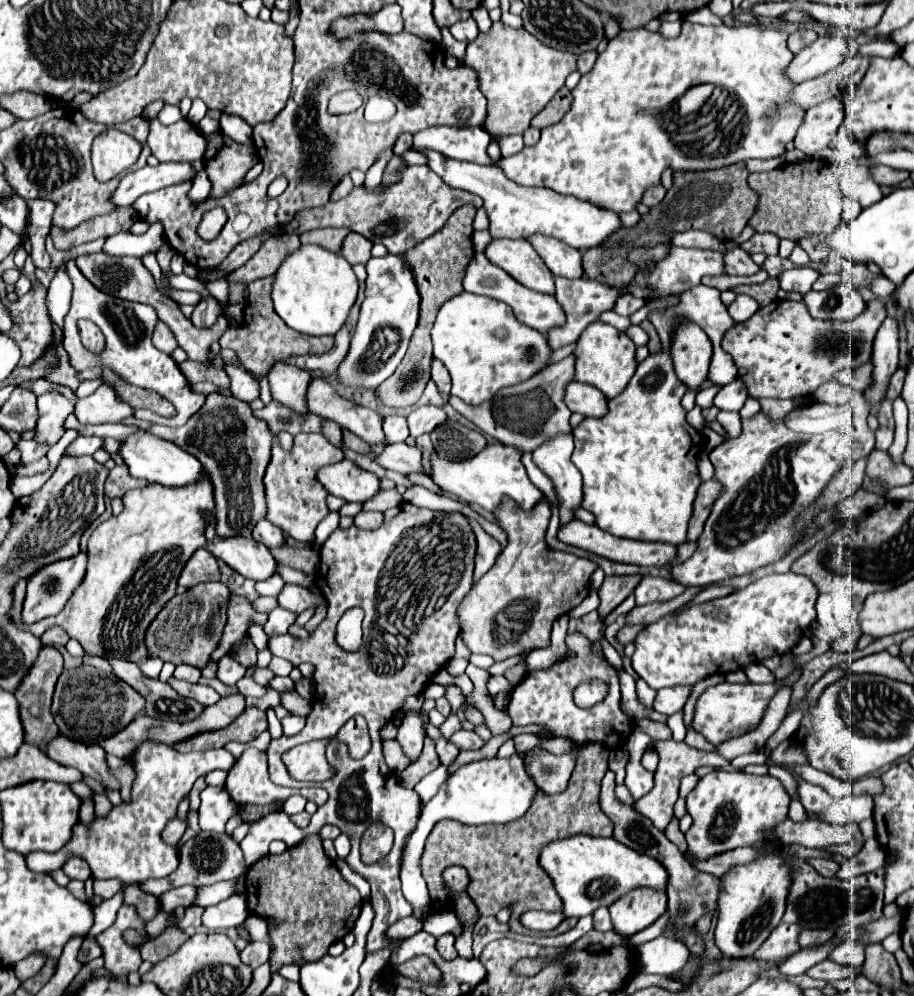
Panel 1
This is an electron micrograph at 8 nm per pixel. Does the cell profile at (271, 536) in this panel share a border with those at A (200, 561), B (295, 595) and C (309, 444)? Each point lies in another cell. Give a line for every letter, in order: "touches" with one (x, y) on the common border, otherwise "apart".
A: apart
B: apart
C: touches (276, 525)

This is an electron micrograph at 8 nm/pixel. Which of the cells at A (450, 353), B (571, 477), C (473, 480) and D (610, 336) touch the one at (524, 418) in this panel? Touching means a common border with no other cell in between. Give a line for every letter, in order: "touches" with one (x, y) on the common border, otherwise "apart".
A: touches (496, 391)
B: touches (551, 438)
C: touches (512, 446)
D: touches (573, 365)

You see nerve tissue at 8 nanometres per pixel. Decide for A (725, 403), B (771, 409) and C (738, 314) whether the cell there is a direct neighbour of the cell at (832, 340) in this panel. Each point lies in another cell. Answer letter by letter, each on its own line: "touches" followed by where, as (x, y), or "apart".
A: touches (745, 385)
B: touches (776, 398)
C: touches (747, 319)

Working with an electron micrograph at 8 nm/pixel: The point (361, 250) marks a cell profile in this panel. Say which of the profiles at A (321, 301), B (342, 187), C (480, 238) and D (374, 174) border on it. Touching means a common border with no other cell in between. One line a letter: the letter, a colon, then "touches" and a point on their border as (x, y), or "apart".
A: touches (345, 259)
B: apart
C: apart
D: apart

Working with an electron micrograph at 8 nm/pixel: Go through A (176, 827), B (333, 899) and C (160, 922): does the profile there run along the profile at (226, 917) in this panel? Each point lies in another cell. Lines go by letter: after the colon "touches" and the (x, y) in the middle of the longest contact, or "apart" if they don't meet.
A: apart
B: touches (247, 903)
C: apart

